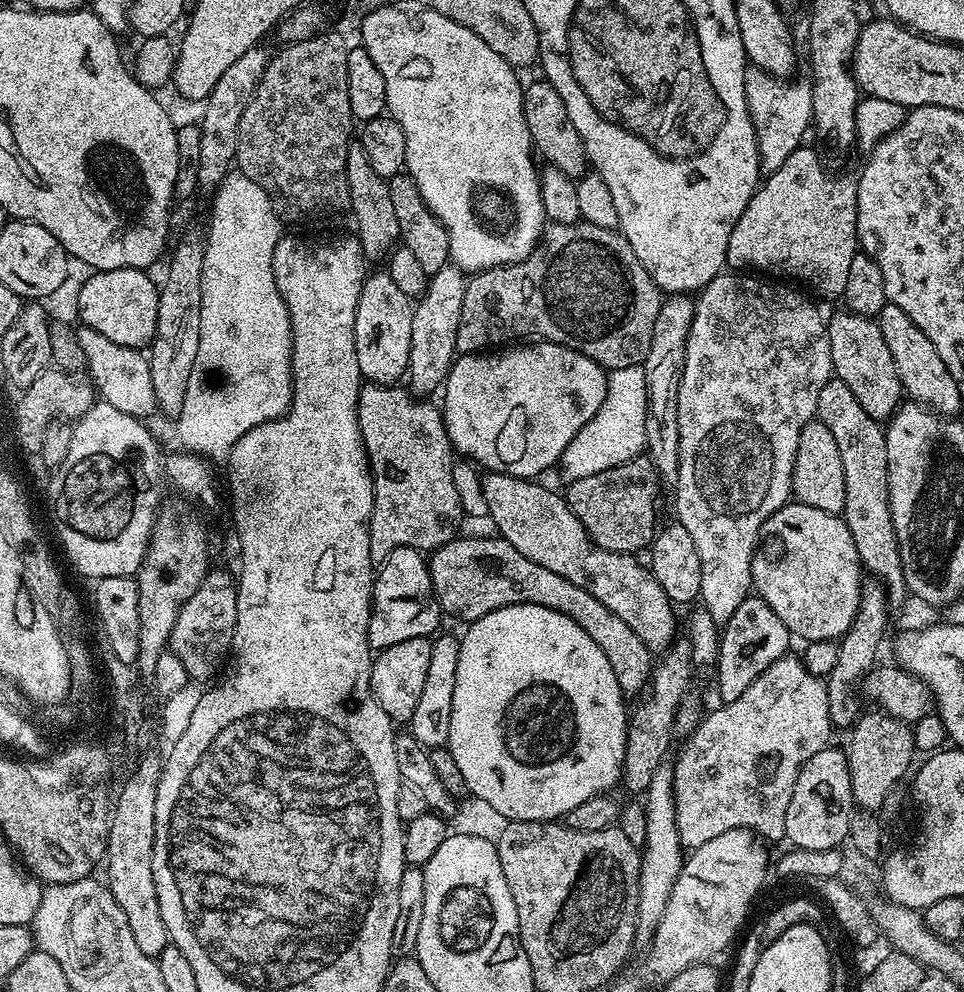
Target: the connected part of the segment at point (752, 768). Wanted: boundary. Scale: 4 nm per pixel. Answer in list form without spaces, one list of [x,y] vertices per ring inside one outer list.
[[[789,654],[778,658],[778,662],[774,662],[766,670],[762,670],[762,674],[758,678],[754,678],[754,682],[750,682],[750,686],[744,693],[742,698],[738,698],[738,702],[730,702],[729,704],[721,703],[720,708],[716,708],[712,713],[705,715],[692,733],[687,735],[684,749],[676,756],[676,764],[671,765],[672,781],[674,782],[674,798],[676,799],[676,821],[678,822],[678,834],[680,841],[684,844],[685,849],[691,850],[702,846],[702,842],[710,842],[710,838],[718,838],[718,834],[726,834],[728,830],[738,830],[746,828],[750,832],[755,832],[757,836],[765,841],[785,839],[784,831],[786,830],[786,810],[790,807],[790,794],[794,794],[794,782],[798,782],[798,770],[802,770],[802,766],[810,758],[814,758],[814,754],[818,754],[818,750],[829,747],[834,727],[830,718],[830,702],[827,696],[828,686],[821,677],[813,674],[803,662],[799,655]]]

